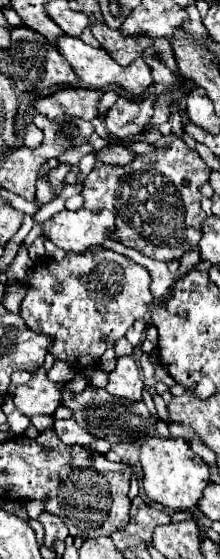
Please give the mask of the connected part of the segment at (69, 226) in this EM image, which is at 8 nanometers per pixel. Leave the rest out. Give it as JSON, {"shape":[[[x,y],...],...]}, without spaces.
{"shape":[[[85,208],[61,210],[53,218],[41,222],[41,228],[43,228],[43,238],[51,240],[57,248],[61,248],[65,252],[69,252],[69,250],[85,252],[91,246],[101,246],[101,242],[105,240],[105,234],[115,228],[115,216],[111,212],[95,214],[95,212],[89,212]]]}

